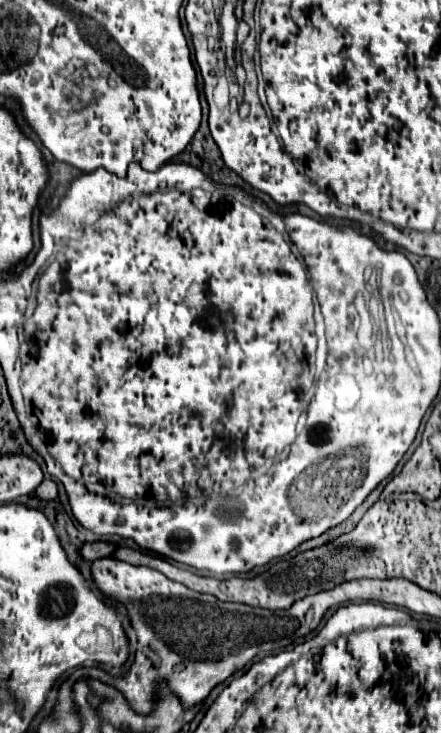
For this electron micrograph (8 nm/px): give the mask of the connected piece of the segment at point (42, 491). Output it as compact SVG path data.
M50 478L42 480L42 484L36 488L36 496L38 496L40 500L54 500L54 498L58 496L58 486L56 486L56 482L50 480Z

